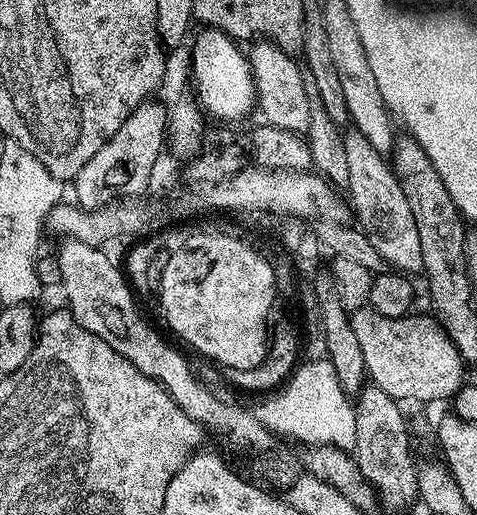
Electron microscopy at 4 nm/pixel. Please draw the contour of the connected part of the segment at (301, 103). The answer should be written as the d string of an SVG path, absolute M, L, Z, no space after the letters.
M265 38L252 42L250 47L249 58L255 82L255 101L257 111L263 114L262 120L270 127L296 133L306 132L309 123L309 97L305 93L306 80L300 64L295 63L294 56L287 55L275 43Z

